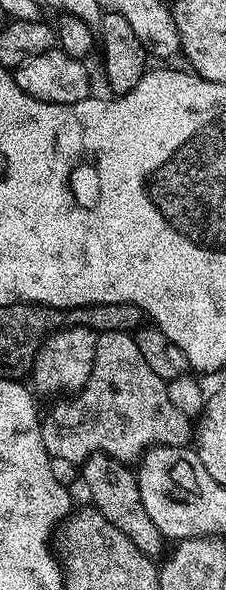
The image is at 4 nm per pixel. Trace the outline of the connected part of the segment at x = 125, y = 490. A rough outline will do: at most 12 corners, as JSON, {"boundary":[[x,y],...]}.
{"boundary":[[93,452],[81,463],[90,505],[141,552],[165,539],[141,504],[128,463]]}

